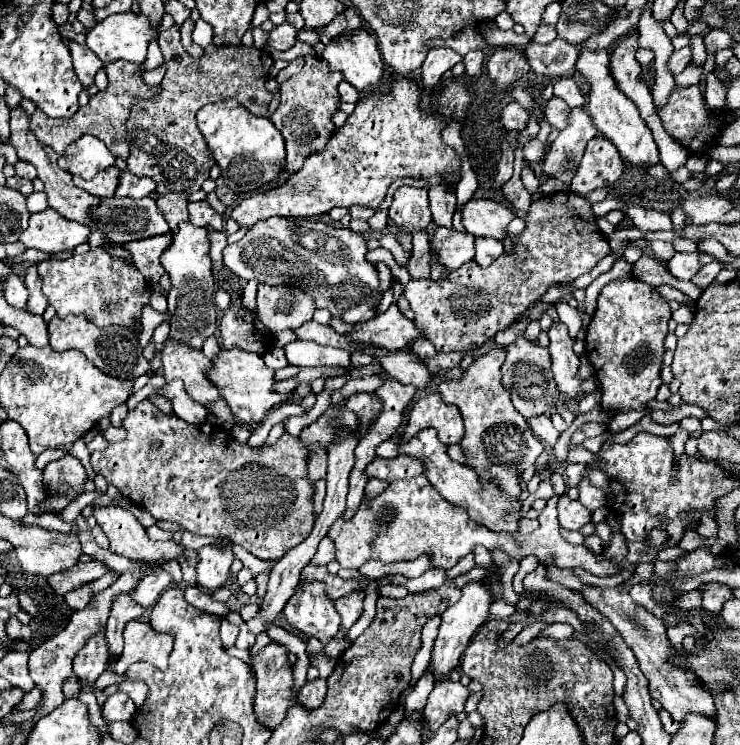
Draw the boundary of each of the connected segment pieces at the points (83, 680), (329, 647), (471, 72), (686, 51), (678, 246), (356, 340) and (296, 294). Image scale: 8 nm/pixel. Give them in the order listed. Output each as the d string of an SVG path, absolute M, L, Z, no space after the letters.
M103 633L95 635L73 659L73 675L81 687L95 687L99 675L107 669L107 643Z
M333 639L331 643L325 645L323 651L325 651L329 657L339 657L339 655L343 653L343 649L347 649L347 641L345 641L345 639L341 639L341 641L339 641L339 639Z
M471 51L465 55L463 63L465 63L465 75L471 79L477 79L481 75L483 69L483 61L485 61L485 53L483 51Z
M683 47L681 51L673 51L669 59L669 71L673 75L679 75L689 63L691 63L691 47Z
M677 238L672 243L676 252L694 253L698 249L698 244L689 239Z
M395 281L393 305L371 321L355 323L351 335L347 335L351 345L357 345L359 349L369 345L369 347L381 347L381 349L393 351L393 349L405 349L407 343L421 339L421 331L415 327L415 323L405 319L397 309L396 300L401 295L401 291L403 291L403 285Z
M263 283L257 289L257 315L271 333L301 327L313 319L315 309L315 301L301 289L287 285L271 287Z

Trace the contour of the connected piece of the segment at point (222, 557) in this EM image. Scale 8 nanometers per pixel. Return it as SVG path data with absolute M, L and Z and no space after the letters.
M203 547L199 549L197 563L197 585L215 591L229 579L229 567L233 563L233 553L229 547Z

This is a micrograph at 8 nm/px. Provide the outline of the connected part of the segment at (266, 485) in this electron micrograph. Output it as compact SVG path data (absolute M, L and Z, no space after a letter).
M151 399L131 409L123 427L127 437L109 445L105 451L95 451L91 465L95 473L101 473L107 483L115 485L125 499L151 511L157 521L175 521L195 535L229 539L267 561L277 561L311 533L315 523L315 487L307 481L307 451L299 445L297 437L283 433L273 445L249 447L233 437L223 437L231 433L215 423L187 425L173 413L163 413Z

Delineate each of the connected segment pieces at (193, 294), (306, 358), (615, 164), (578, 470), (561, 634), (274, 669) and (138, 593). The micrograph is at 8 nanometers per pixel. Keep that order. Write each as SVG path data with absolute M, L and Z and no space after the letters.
M191 223L179 225L173 233L171 245L161 255L161 265L171 277L171 293L167 295L171 313L171 337L201 349L203 341L217 329L217 307L213 303L213 273L209 257L209 237L207 229L195 227Z
M293 341L285 347L291 365L299 367L351 367L351 353L341 347L323 347L313 341Z
M593 137L587 143L583 161L569 185L569 189L575 193L591 193L595 189L607 187L615 183L623 173L623 161L619 157L619 151L611 141L603 137Z
M575 463L575 465L565 467L565 479L567 479L569 487L579 487L579 481L583 479L583 469L585 469L583 463Z
M555 623L555 625L549 625L545 631L541 631L541 633L539 633L539 637L569 639L569 637L571 637L571 625L567 625L567 623Z
M273 643L267 645L261 655L253 657L253 667L257 675L257 695L255 695L255 715L261 725L267 729L275 729L283 717L287 715L287 709L297 703L297 693L293 691L293 667L287 661L287 647Z
M157 571L151 573L147 577L143 577L143 581L139 581L137 589L131 593L133 601L137 601L143 607L153 607L155 601L161 597L161 593L171 585L171 575L167 571Z

